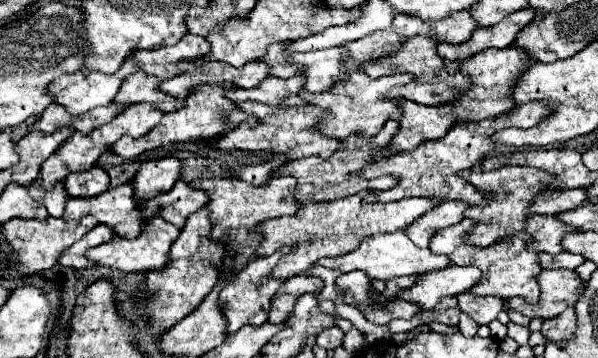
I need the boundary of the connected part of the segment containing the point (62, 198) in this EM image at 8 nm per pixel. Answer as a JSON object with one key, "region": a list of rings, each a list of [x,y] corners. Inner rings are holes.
{"region":[[[59,182],[59,184],[55,184],[49,192],[45,192],[45,190],[43,190],[43,188],[39,188],[39,186],[33,186],[31,196],[33,196],[35,200],[39,200],[39,202],[47,208],[49,216],[61,218],[63,208],[65,208],[65,202],[67,202],[67,194],[65,194],[65,188],[63,188],[63,184],[61,184],[61,182]]]}

